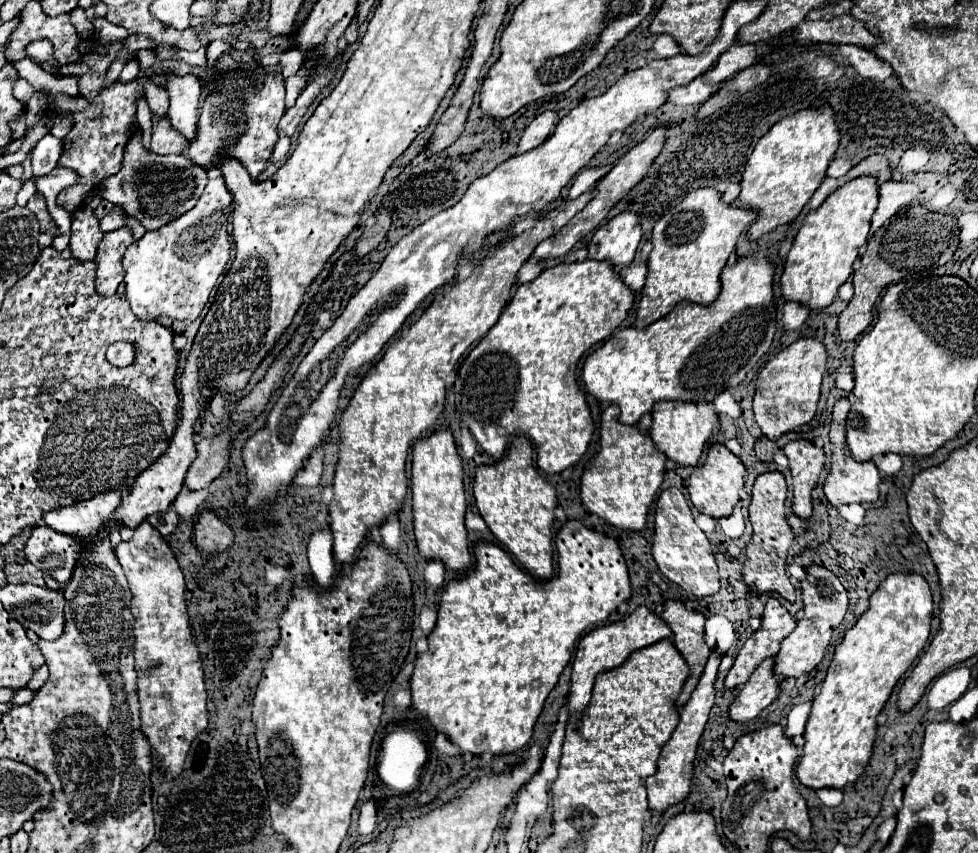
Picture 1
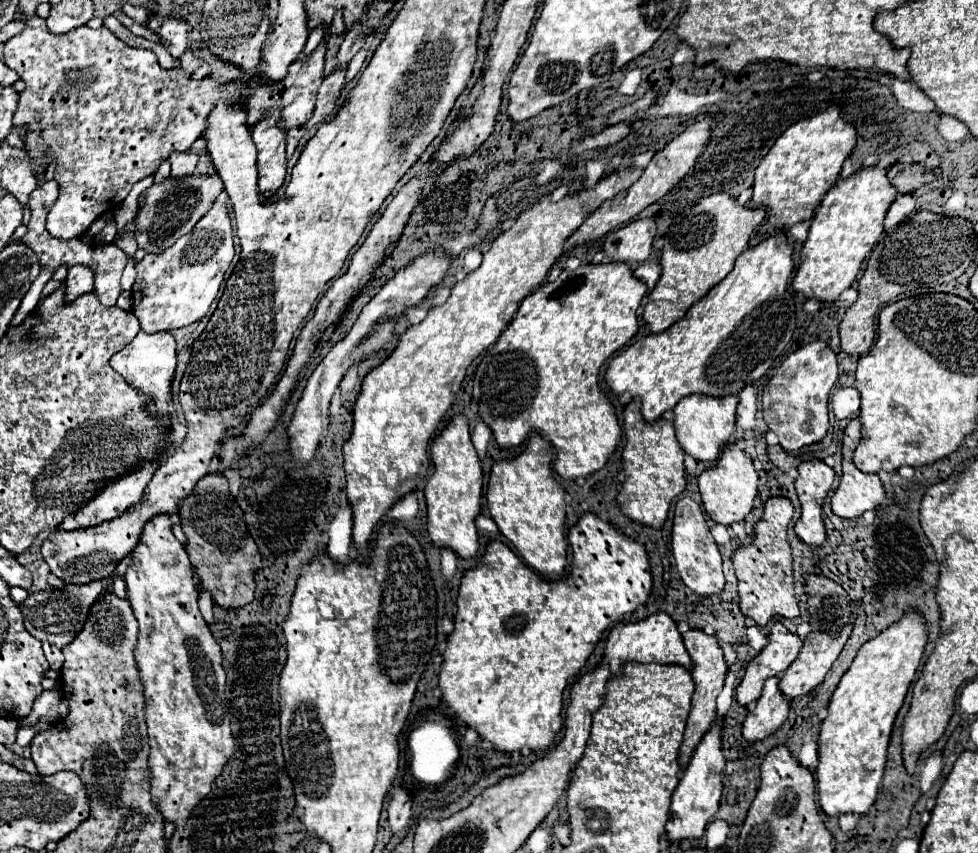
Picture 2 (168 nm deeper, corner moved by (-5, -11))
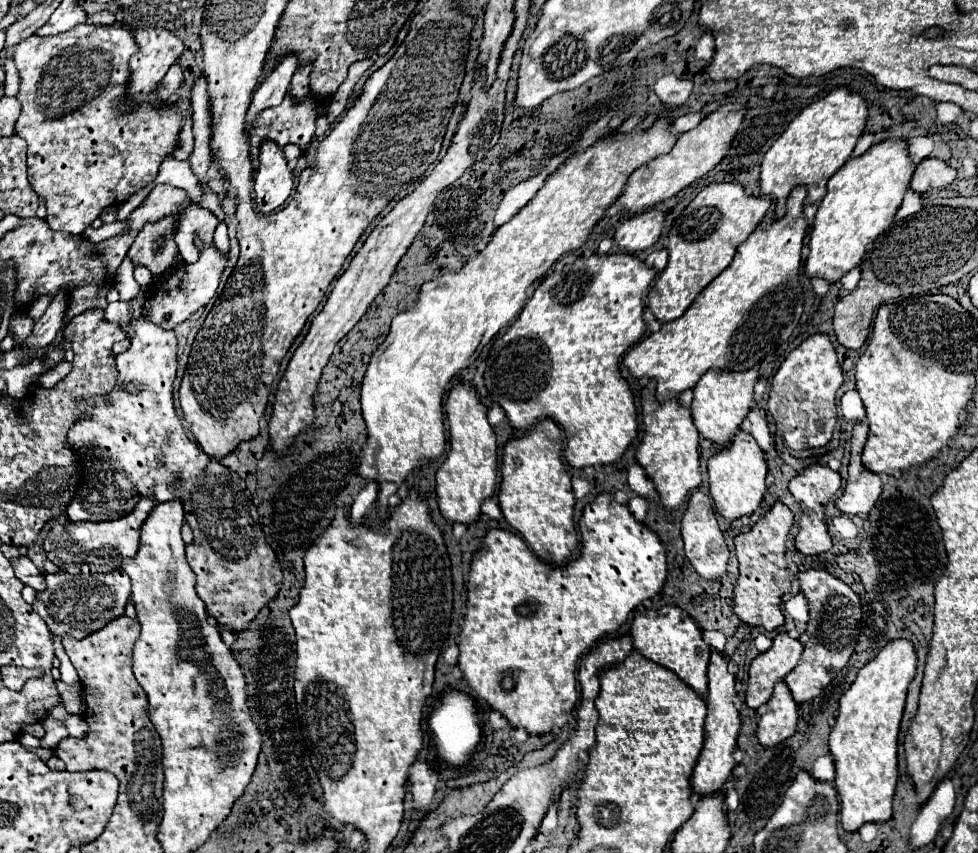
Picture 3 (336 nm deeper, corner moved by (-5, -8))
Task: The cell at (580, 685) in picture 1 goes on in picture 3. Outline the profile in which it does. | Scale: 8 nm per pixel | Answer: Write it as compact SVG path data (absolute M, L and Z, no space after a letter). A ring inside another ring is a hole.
M664 606L656 612L646 612L642 616L636 616L630 626L630 638L634 644L634 650L646 656L648 660L676 672L690 688L694 688L698 694L706 694L706 666L710 648L700 636L698 624L682 610L674 606Z

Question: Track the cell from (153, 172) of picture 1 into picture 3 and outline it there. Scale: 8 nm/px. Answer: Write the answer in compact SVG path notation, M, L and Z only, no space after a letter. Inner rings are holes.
M182 206L176 214L164 216L158 222L148 222L138 232L134 244L130 246L128 254L136 264L144 264L152 274L160 274L162 270L170 268L176 262L178 246L174 242L178 218L186 212Z

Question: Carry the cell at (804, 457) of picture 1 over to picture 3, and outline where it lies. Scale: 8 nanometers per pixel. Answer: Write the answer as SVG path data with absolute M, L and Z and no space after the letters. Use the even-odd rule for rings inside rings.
M812 464L802 474L794 476L790 480L788 488L790 488L792 496L796 498L796 502L800 504L800 510L802 510L800 530L796 534L796 548L802 554L822 554L822 552L828 552L832 548L832 542L830 542L830 536L826 530L826 522L824 522L824 510L826 510L826 504L830 502L830 498L838 492L840 484L842 484L840 474L830 470L828 466L822 466L822 464Z

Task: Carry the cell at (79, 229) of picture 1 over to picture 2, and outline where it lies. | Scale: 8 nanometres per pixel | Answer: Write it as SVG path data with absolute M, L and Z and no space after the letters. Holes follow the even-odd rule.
M72 267L66 277L66 301L72 301L94 289L94 273L88 267Z

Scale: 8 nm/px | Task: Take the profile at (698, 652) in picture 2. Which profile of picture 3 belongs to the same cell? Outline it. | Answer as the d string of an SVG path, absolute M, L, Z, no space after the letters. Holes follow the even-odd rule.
M710 648L710 664L708 664L708 694L706 694L706 708L708 716L704 722L704 746L700 750L700 756L696 760L694 772L692 772L692 788L698 796L712 794L720 790L730 776L730 770L734 766L732 750L736 746L738 730L740 730L740 718L738 710L734 706L734 674L728 670L728 660L720 656L714 648Z

